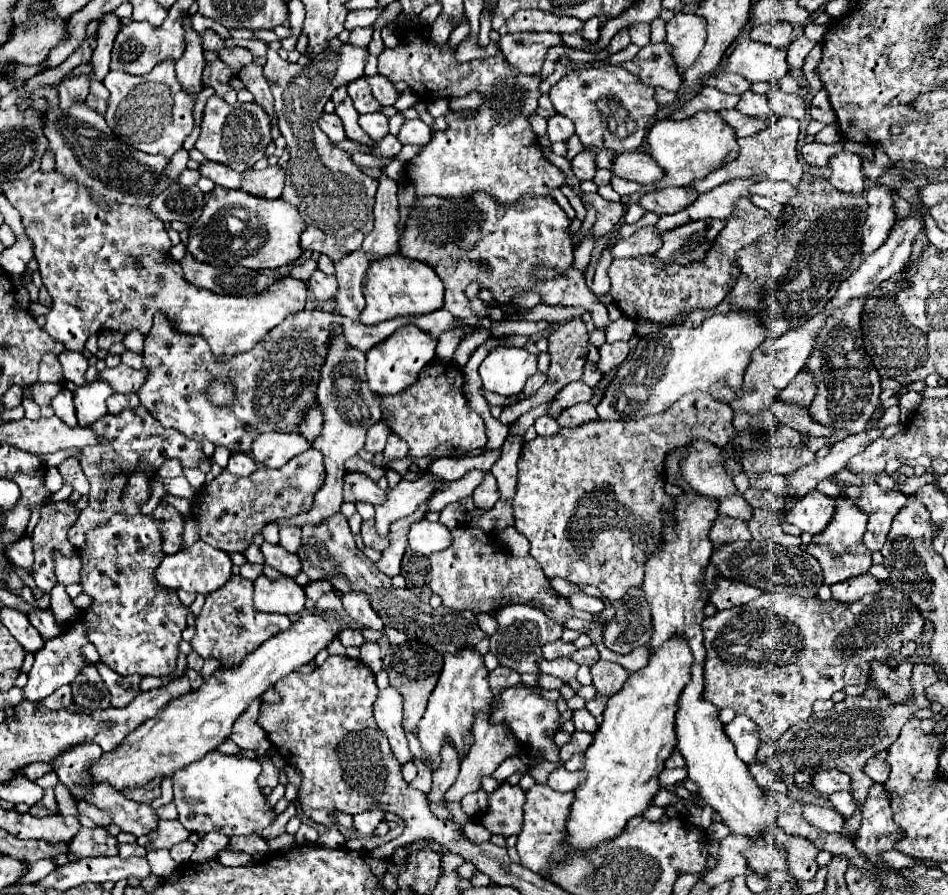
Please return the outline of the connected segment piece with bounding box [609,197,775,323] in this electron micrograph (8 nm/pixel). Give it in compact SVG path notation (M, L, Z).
M739 197L733 215L727 219L727 225L717 235L711 245L707 257L703 261L695 261L689 265L669 263L665 265L655 255L629 257L629 259L613 259L609 267L611 277L611 295L613 303L625 311L633 321L655 321L655 323L679 323L681 315L693 309L713 309L723 297L731 291L737 279L737 251L745 245L757 241L757 237L769 233L773 229L775 219L755 207L749 197Z

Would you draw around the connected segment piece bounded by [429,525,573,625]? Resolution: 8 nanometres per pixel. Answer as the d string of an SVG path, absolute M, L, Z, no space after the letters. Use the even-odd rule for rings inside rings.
M461 525L451 531L453 543L441 553L433 553L431 559L431 591L443 599L443 605L455 611L469 609L477 613L495 613L511 603L535 605L545 611L555 623L563 623L573 617L573 607L565 597L553 595L553 589L533 557L515 557L493 535L481 529Z

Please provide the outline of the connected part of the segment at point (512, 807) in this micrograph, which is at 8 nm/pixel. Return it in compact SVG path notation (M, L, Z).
M501 783L487 799L487 811L479 823L497 835L519 835L523 827L523 803L525 791L519 785Z

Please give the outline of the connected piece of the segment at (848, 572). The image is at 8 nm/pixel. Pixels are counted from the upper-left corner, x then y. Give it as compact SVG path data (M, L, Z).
M839 495L833 519L821 533L813 535L811 543L807 545L809 555L813 555L821 563L823 585L835 585L869 571L873 563L871 563L871 551L863 545L865 525L867 525L867 513L861 511L857 505L853 505L851 499Z

